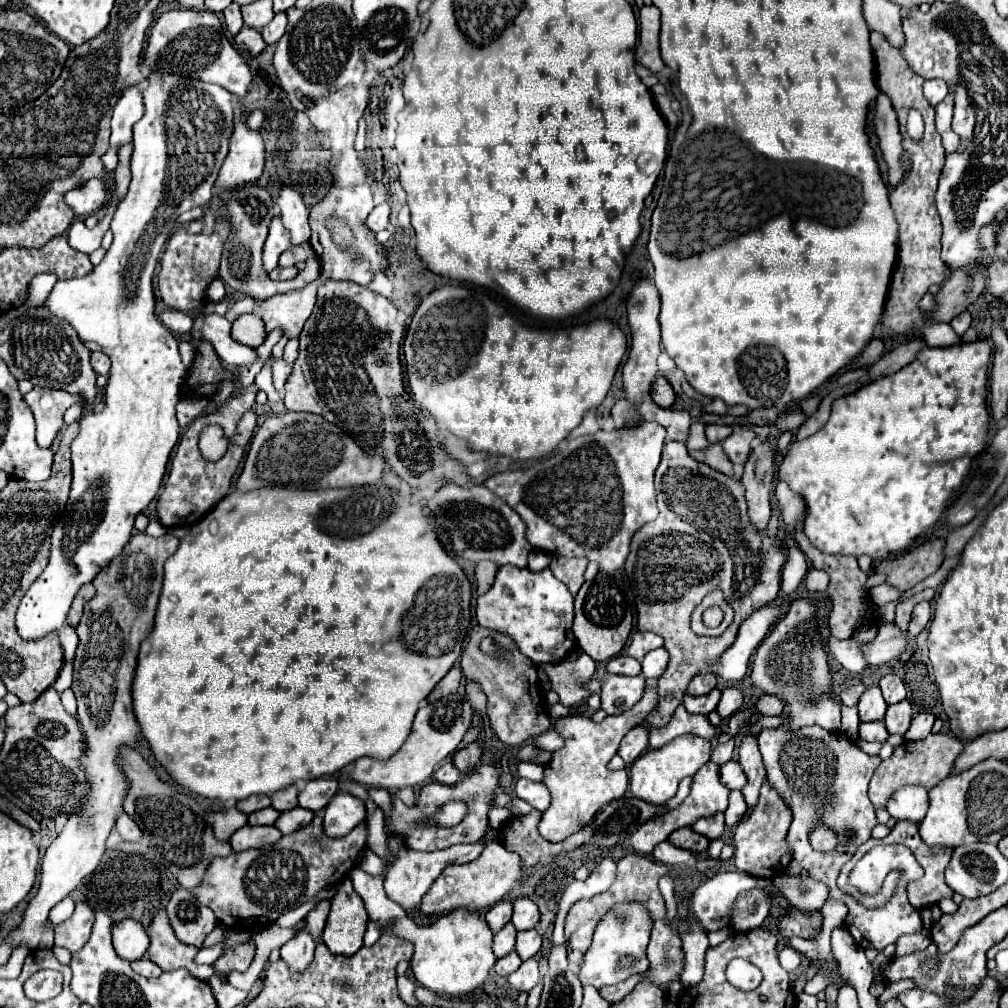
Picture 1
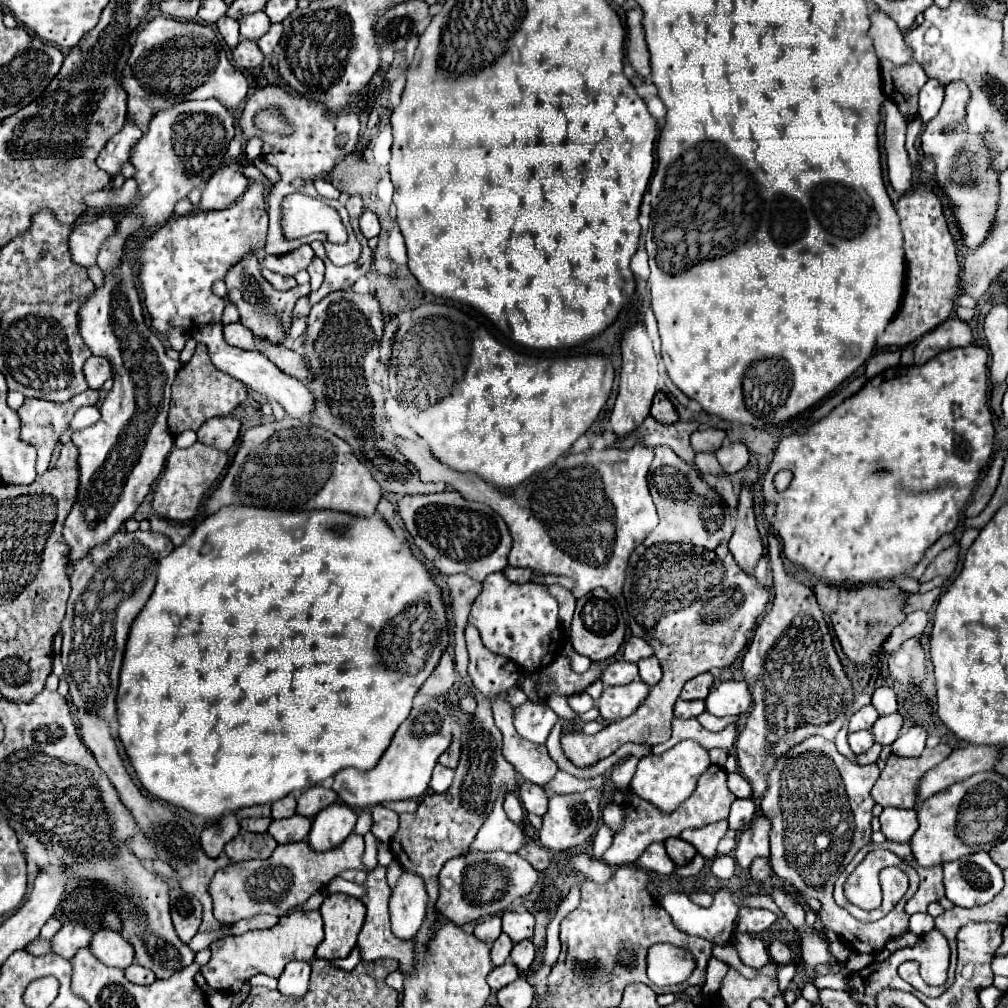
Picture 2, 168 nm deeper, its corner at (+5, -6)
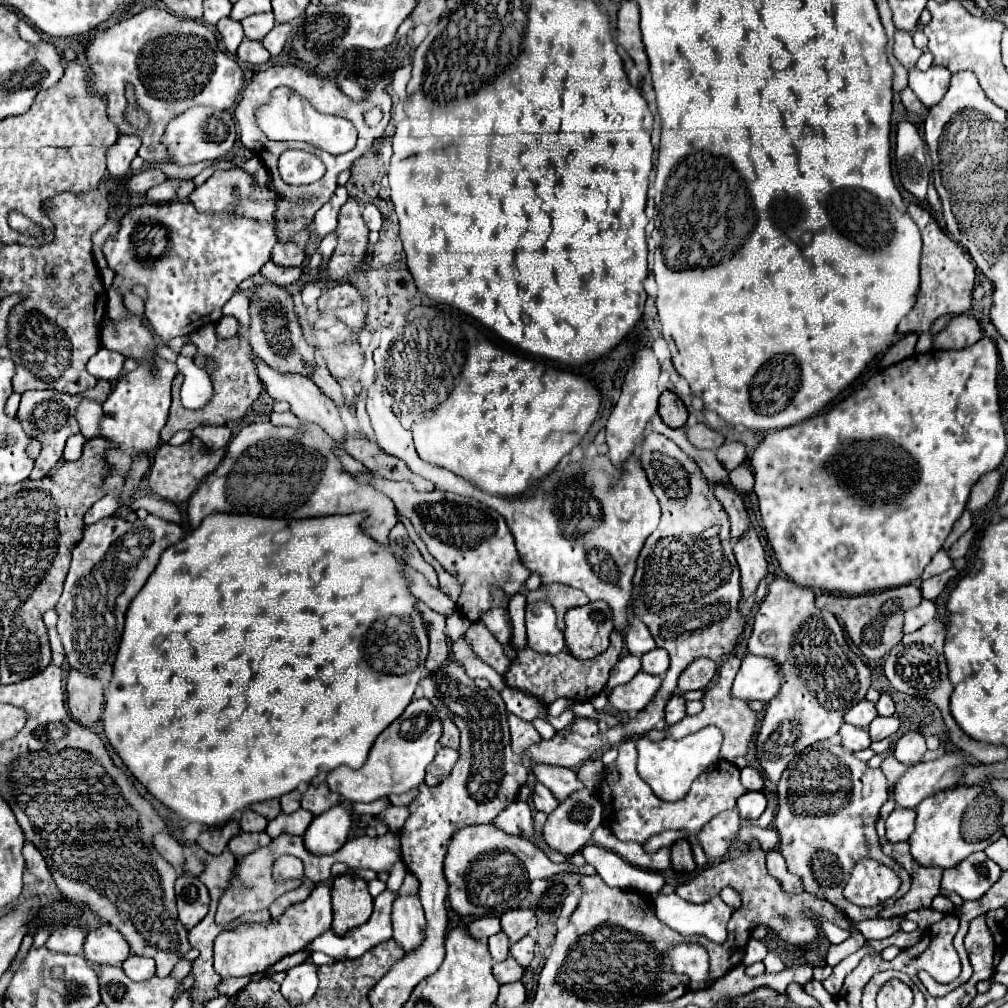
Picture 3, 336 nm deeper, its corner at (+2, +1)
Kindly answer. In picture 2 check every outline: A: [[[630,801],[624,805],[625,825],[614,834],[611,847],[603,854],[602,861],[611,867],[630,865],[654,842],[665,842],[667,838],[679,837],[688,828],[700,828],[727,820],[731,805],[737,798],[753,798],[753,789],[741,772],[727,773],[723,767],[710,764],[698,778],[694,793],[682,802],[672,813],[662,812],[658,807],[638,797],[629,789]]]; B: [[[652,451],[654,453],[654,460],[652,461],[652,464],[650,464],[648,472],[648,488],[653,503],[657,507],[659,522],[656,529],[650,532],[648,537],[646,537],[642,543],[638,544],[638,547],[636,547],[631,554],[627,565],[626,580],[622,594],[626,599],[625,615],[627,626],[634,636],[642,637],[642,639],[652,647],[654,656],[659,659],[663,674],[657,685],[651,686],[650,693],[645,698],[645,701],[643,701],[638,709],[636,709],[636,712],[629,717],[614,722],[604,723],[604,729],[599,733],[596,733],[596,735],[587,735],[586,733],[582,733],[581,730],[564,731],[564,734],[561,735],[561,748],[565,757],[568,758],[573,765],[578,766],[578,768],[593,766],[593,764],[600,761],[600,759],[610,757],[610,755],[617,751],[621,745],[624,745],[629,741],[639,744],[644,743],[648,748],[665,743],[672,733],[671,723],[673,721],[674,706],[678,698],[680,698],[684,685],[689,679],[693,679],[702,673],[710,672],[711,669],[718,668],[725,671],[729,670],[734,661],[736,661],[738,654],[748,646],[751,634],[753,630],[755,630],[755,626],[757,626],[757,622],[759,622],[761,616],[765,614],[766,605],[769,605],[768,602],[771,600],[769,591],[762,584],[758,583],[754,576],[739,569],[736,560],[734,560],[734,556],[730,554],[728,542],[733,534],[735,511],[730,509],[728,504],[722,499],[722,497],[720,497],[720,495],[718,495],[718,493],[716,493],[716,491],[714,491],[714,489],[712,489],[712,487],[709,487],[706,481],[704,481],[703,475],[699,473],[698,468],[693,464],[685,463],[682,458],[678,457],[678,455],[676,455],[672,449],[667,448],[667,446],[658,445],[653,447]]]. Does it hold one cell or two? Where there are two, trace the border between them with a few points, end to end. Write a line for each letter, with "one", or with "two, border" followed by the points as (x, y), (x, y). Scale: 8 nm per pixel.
A: two, border (729, 773), (726, 778), (727, 788), (737, 797)
B: one

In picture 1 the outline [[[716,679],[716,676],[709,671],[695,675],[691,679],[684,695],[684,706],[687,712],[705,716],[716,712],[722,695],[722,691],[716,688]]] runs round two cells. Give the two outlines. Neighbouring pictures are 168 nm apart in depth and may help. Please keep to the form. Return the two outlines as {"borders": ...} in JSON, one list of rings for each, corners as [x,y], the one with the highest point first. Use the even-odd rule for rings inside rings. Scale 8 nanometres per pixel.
{"borders":[[[[709,671],[695,675],[695,677],[691,679],[689,686],[687,686],[686,694],[692,697],[707,695],[711,689],[716,688],[716,679],[716,676]]],[[[718,688],[711,689],[707,695],[692,697],[689,694],[684,695],[684,706],[687,712],[692,714],[709,715],[716,712],[717,704],[721,699],[722,691]]]]}

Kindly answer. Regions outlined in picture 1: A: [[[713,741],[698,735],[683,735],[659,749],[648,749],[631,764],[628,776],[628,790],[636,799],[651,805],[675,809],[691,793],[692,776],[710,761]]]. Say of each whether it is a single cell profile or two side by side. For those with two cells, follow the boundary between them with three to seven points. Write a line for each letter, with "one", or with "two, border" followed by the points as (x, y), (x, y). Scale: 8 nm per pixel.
A: two, border (691, 776), (685, 776), (679, 782), (676, 792), (662, 805)

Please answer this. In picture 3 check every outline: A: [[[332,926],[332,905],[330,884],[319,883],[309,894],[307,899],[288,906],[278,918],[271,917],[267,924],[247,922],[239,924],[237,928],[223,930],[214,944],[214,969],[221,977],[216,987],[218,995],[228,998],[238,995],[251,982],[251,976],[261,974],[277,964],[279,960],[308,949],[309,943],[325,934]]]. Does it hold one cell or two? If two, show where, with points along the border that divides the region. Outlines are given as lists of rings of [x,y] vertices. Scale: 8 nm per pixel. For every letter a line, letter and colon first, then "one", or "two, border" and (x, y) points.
A: two, border (250, 976), (229, 976), (222, 979)

